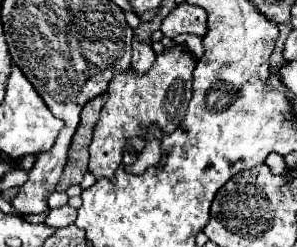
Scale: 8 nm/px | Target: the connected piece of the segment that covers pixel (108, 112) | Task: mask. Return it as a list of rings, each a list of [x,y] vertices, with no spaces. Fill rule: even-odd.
[[[185,45],[165,47],[165,51],[155,55],[153,67],[147,73],[123,71],[117,73],[109,83],[109,99],[101,109],[101,117],[95,125],[93,141],[89,145],[89,171],[99,177],[113,177],[115,169],[121,165],[123,145],[131,137],[147,135],[145,127],[155,123],[165,133],[171,133],[175,125],[185,117],[187,103],[191,99],[191,81],[193,81],[193,55]]]

